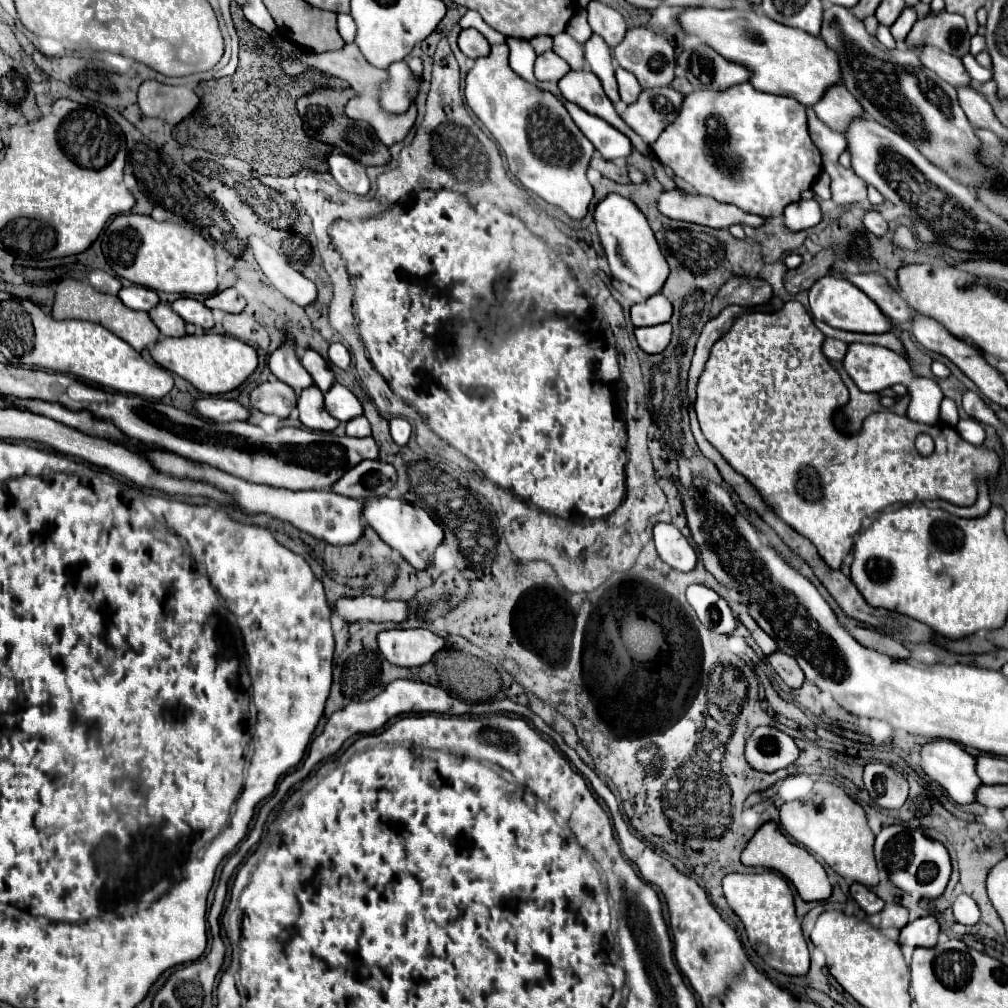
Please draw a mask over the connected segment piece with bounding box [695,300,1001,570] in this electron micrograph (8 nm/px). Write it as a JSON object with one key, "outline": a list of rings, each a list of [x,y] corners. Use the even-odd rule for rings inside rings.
{"outline":[[[785,302],[785,306],[779,312],[745,312],[733,318],[733,326],[729,328],[727,334],[723,334],[709,352],[705,370],[699,376],[699,384],[697,384],[697,400],[695,400],[695,410],[699,416],[699,424],[701,430],[705,434],[705,438],[719,450],[719,454],[739,472],[743,474],[755,488],[757,492],[763,496],[765,504],[769,504],[771,512],[775,516],[779,516],[785,524],[789,524],[795,532],[799,532],[801,536],[809,538],[815,548],[819,550],[821,558],[827,562],[827,566],[831,566],[833,570],[841,568],[843,558],[851,552],[853,548],[853,536],[859,532],[863,518],[873,516],[881,510],[885,510],[891,504],[911,504],[911,502],[925,502],[925,500],[947,500],[953,502],[957,506],[971,506],[975,504],[978,498],[977,479],[989,481],[992,477],[998,475],[1001,467],[1000,458],[993,450],[987,450],[985,446],[973,446],[969,442],[965,442],[955,428],[939,422],[937,426],[921,426],[919,422],[909,420],[907,416],[897,416],[891,412],[877,412],[869,418],[865,418],[861,430],[857,434],[849,434],[849,432],[841,432],[839,426],[835,424],[835,412],[839,412],[845,402],[849,402],[849,392],[847,386],[843,384],[841,376],[837,374],[837,370],[829,364],[829,360],[823,356],[821,352],[821,344],[823,344],[825,336],[823,332],[813,324],[813,318],[809,316],[809,312],[799,304],[799,302]],[[917,434],[929,434],[935,442],[935,450],[929,456],[921,456],[915,450],[915,438]]]}

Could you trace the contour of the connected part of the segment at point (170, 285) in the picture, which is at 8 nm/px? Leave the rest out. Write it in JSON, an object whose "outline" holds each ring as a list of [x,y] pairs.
{"outline":[[[121,214],[107,226],[101,246],[113,272],[139,286],[175,294],[213,294],[217,290],[213,248],[209,248],[209,242],[201,234],[187,226],[157,222],[151,216]]]}

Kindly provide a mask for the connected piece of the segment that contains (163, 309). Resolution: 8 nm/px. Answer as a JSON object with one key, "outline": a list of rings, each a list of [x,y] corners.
{"outline":[[[165,304],[155,306],[149,312],[151,320],[155,322],[155,326],[161,330],[163,336],[185,336],[185,320],[181,320],[177,314],[173,314],[173,310]]]}

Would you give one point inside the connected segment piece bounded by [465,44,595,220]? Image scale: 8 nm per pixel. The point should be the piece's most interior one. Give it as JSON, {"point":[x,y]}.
{"point":[545,150]}

